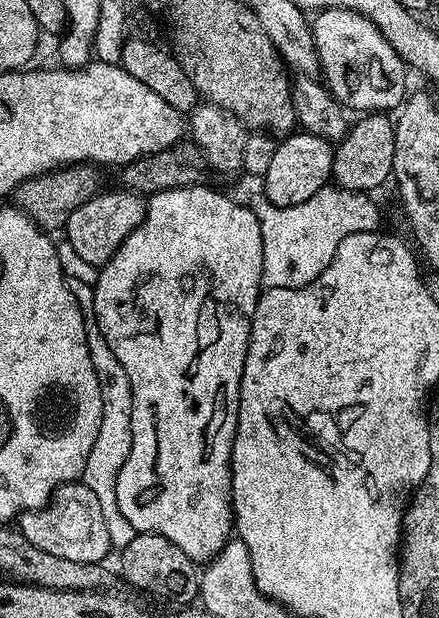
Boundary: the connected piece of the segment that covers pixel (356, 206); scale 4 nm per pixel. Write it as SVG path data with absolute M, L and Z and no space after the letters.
M329 183L319 188L305 203L295 204L294 207L280 208L270 203L262 191L256 191L247 198L246 204L258 219L262 238L266 239L263 249L278 249L278 257L292 257L292 289L296 289L298 286L310 284L330 265L334 252L346 235L375 232L381 226L380 211L372 199L367 193L350 192Z

